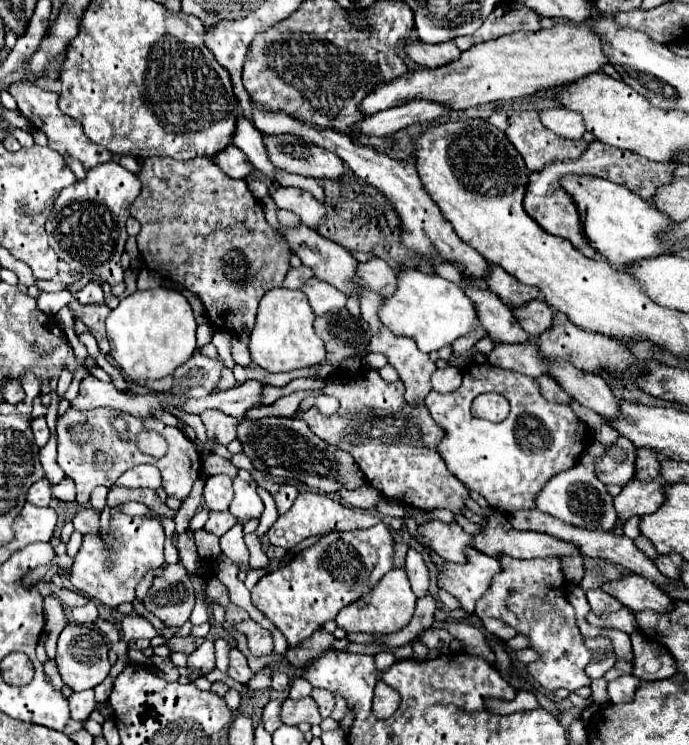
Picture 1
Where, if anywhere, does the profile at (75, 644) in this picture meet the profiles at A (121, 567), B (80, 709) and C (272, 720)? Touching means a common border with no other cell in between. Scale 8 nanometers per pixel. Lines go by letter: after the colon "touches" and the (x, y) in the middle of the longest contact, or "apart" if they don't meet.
A: apart
B: touches (84, 689)
C: apart

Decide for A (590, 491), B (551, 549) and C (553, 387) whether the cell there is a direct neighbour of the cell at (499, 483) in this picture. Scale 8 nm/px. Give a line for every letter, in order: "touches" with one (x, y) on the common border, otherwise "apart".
A: touches (561, 472)
B: touches (498, 513)
C: touches (546, 398)

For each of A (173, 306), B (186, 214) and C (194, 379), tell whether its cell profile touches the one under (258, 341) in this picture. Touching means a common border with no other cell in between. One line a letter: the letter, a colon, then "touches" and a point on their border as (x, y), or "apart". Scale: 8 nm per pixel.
A: apart
B: touches (258, 305)
C: apart

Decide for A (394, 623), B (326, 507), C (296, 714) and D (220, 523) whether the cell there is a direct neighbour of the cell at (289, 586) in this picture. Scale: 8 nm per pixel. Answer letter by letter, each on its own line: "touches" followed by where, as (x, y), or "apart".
A: touches (363, 596)
B: touches (352, 530)
C: apart
D: apart

